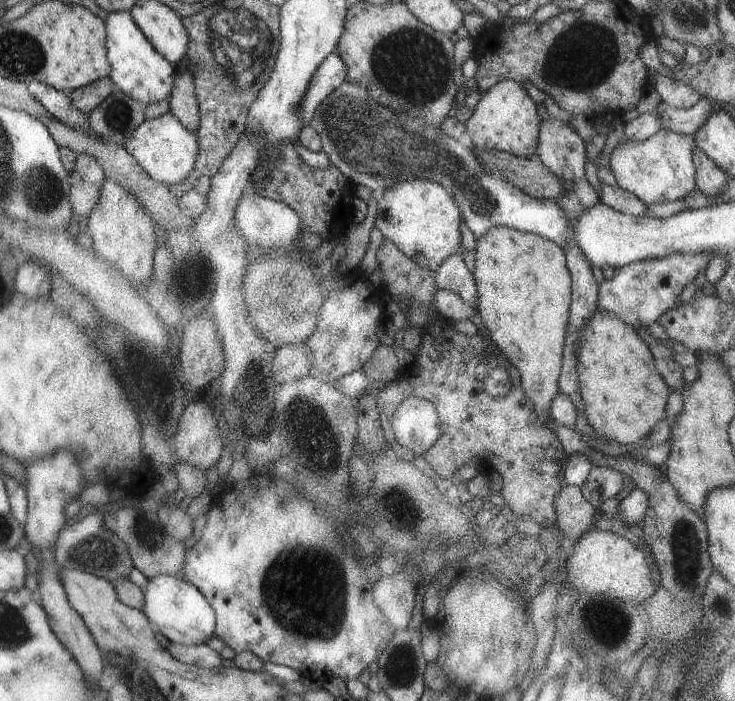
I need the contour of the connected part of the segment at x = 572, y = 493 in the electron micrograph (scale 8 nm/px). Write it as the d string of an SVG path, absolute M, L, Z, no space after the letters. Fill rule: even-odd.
M567 485L561 491L556 502L557 523L566 536L580 536L595 528L599 518L597 502L588 501L584 489Z

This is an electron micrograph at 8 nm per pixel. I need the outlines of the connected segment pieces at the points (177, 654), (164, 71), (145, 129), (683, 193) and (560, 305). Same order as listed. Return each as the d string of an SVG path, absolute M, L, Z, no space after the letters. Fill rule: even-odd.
M206 643L193 646L172 644L168 648L171 656L184 665L205 670L218 669L222 665L221 654L212 650Z
M129 11L109 13L105 20L107 34L107 57L110 63L109 78L118 90L139 101L144 106L162 102L172 96L176 66L168 62L152 44L140 28L134 24Z
M171 111L154 119L146 119L126 140L124 148L140 166L158 182L166 185L182 183L195 171L197 158L202 150L197 132L190 132Z
M662 127L647 140L628 140L617 145L610 154L610 170L621 189L634 194L646 205L684 201L697 190L695 147L694 135L684 135Z
M508 226L490 228L484 236L477 239L475 249L475 279L479 293L478 312L481 313L483 322L491 331L493 342L499 344L521 372L521 388L526 399L532 404L530 422L534 426L547 426L545 424L552 418L550 415L552 402L561 393L559 378L569 324L568 314L572 303L570 296L572 277L565 250L548 238L508 228Z

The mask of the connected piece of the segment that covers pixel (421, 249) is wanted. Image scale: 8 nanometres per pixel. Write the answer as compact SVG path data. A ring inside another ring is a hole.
M412 180L402 184L398 182L383 192L377 202L374 226L408 258L418 256L436 272L438 266L451 254L458 252L461 246L460 222L460 210L444 186L435 181Z

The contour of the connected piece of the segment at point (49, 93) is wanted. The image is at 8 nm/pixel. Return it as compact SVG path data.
M34 79L27 83L27 87L34 99L40 102L58 120L68 122L70 126L82 122L82 116L78 116L78 114L72 112L72 102L70 102L67 92L56 90L53 86L38 82Z

